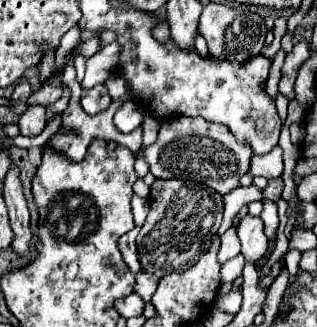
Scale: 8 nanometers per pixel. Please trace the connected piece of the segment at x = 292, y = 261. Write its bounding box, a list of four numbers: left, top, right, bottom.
[284,248,300,284]

